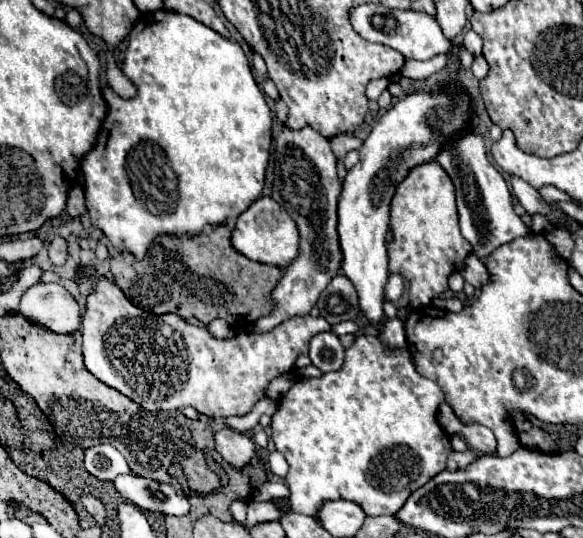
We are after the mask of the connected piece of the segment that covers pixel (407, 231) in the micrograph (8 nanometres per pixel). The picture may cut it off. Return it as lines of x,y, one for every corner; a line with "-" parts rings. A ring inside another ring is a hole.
437,161
413,167
407,177
397,183
391,201
391,233
393,239
387,245
389,271
409,281
409,299
413,307
429,305
447,289
447,277
463,267
465,257
473,249
459,233
453,183

